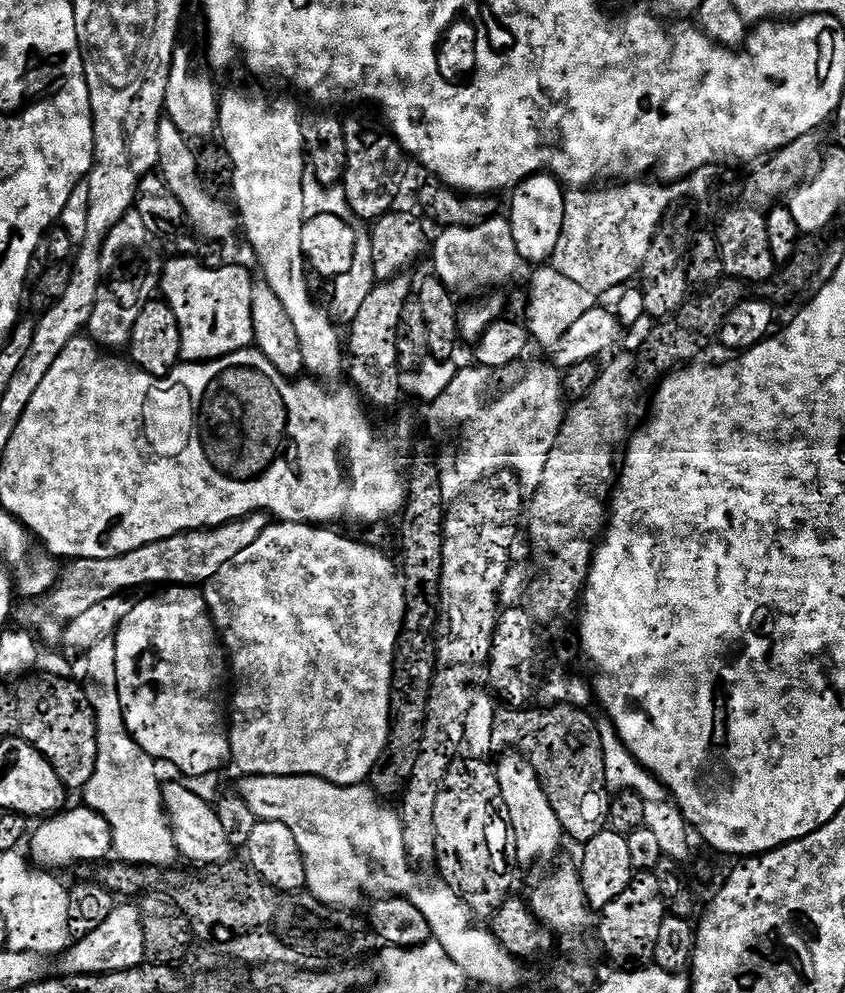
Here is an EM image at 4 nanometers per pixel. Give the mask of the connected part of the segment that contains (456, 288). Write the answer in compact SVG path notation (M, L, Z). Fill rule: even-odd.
M494 215L481 224L456 225L453 228L445 227L441 232L444 233L442 233L437 240L435 237L434 243L431 245L430 256L432 252L432 264L436 267L436 269L434 269L434 275L440 279L453 294L468 296L464 298L475 297L485 290L495 289L492 288L495 284L506 283L507 280L515 274L516 267L521 267L522 261L518 254L518 246L514 242L514 230L510 226L508 219L503 215Z

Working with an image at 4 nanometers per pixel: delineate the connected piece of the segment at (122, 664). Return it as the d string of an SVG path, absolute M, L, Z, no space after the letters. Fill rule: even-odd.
M168 586L157 592L160 592L157 596L145 595L140 599L138 606L134 606L134 610L130 610L130 615L122 621L114 637L118 650L118 662L116 663L118 698L122 698L122 714L126 718L126 730L132 735L134 742L138 742L138 746L142 746L142 750L146 750L146 754L153 760L157 762L165 760L166 763L173 764L178 771L184 772L185 777L219 773L220 768L229 767L232 747L228 737L230 720L226 715L226 705L230 700L230 664L222 655L222 641L217 633L216 623L212 620L208 603L199 587Z

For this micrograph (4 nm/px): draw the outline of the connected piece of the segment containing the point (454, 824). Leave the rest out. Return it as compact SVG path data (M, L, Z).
M457 758L450 766L450 770L446 774L446 782L442 786L442 790L438 794L438 803L434 806L434 826L438 826L438 846L436 847L435 867L440 867L438 872L439 879L446 881L455 892L466 902L466 906L470 906L473 916L477 918L490 918L502 906L502 902L506 902L513 895L512 892L512 868L508 865L508 854L510 858L510 829L508 823L508 812L506 804L503 801L501 787L496 777L496 769L492 764L487 764L488 760L473 758Z

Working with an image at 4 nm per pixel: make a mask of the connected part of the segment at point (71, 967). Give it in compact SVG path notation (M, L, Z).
M120 902L115 905L113 913L98 930L86 938L75 941L63 953L64 961L60 964L60 972L74 975L90 975L130 970L138 967L146 960L146 938L144 937L144 918L139 907L132 902Z

